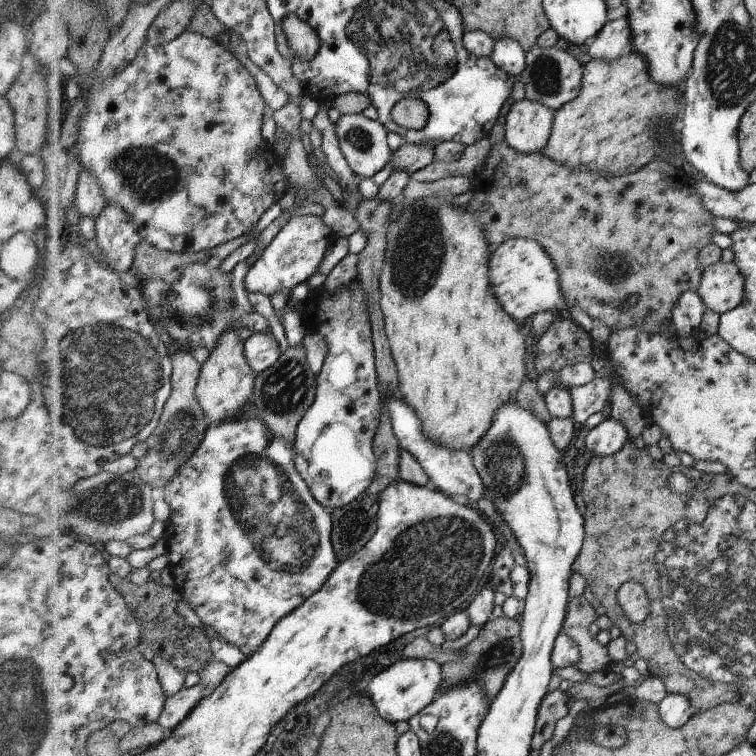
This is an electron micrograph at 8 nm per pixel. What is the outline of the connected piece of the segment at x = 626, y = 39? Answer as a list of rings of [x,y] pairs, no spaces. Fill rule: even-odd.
[[[624,16],[618,20],[610,20],[597,35],[594,43],[588,46],[588,54],[592,59],[612,62],[618,60],[620,56],[631,54],[632,49],[632,30],[628,16]]]

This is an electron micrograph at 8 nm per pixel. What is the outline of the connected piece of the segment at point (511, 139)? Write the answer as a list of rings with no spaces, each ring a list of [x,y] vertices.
[[[515,102],[504,117],[505,142],[522,154],[541,152],[549,144],[555,118],[555,112],[541,103]]]

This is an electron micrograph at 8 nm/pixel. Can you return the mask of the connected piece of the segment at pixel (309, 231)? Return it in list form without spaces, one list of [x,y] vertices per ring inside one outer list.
[[[296,216],[279,232],[271,245],[265,250],[249,270],[245,278],[250,292],[261,293],[272,298],[274,294],[288,289],[290,296],[302,282],[309,280],[318,272],[324,252],[330,244],[330,228],[318,216]]]

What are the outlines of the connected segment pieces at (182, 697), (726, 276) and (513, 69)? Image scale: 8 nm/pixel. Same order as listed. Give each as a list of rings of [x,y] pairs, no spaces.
[[[201,681],[192,688],[184,688],[176,696],[169,698],[166,710],[159,720],[160,724],[174,733],[208,695],[208,688]]]
[[[719,261],[704,268],[703,274],[697,289],[697,294],[702,298],[706,309],[722,315],[724,312],[733,310],[736,306],[741,305],[745,295],[745,276],[741,274],[741,270],[734,262],[724,264]]]
[[[500,38],[494,42],[490,59],[506,74],[519,77],[523,74],[525,66],[525,50],[516,39]]]

